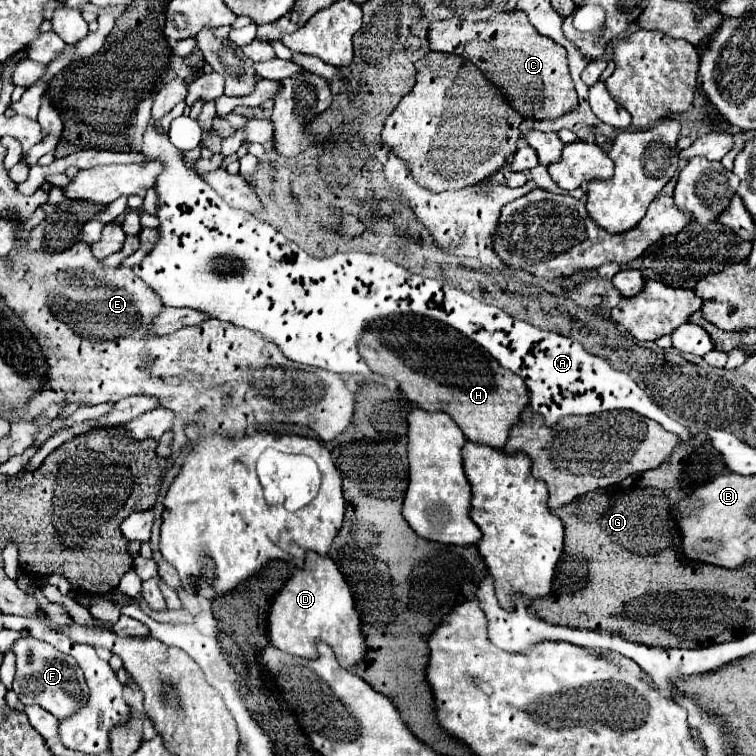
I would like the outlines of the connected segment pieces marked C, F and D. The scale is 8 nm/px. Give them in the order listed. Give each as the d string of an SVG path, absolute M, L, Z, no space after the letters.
M523 12L497 14L487 22L463 22L459 18L433 22L429 26L429 48L471 60L523 118L559 118L579 106L569 74L567 50L551 38L541 36Z
M23 636L13 644L17 658L17 672L13 680L13 690L23 704L39 704L57 718L71 716L83 702L87 702L87 684L83 670L75 658L59 652L55 646L41 642L31 636Z
M307 552L305 568L293 574L271 606L269 638L275 648L299 658L317 658L317 642L325 642L347 670L365 660L367 642L361 632L359 610L349 584L331 558Z

